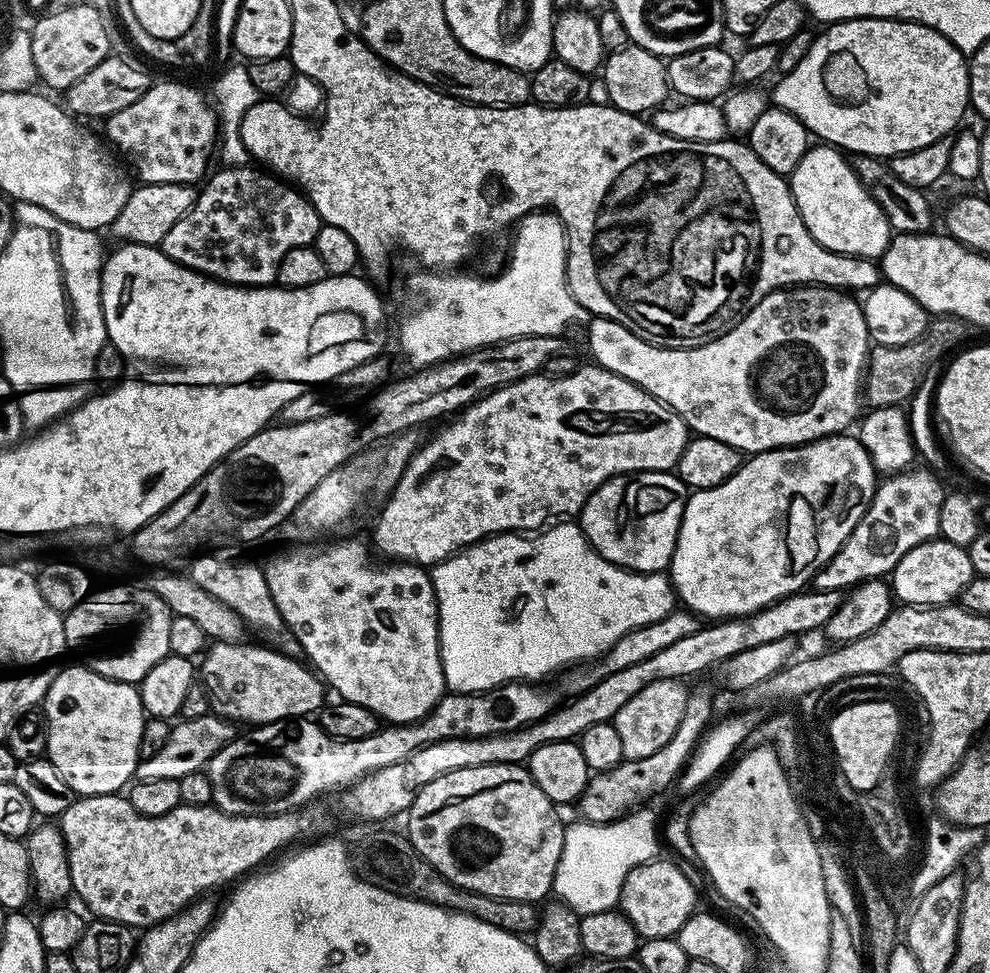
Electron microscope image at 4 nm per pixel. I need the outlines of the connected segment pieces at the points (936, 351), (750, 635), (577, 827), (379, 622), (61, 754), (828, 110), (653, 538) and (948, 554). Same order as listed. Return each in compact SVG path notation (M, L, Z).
M942 316L933 319L924 335L914 342L902 346L886 346L876 344L869 351L866 371L862 381L862 396L869 409L885 408L886 406L900 406L916 392L916 383L924 376L924 371L939 358L943 352L951 348L959 349L964 335L970 332L969 325L954 316Z
M801 590L795 596L779 600L768 608L756 612L752 616L729 618L707 626L697 627L694 634L686 634L686 638L666 646L659 654L654 654L638 666L626 666L626 670L614 670L614 674L597 680L590 690L571 702L543 716L538 722L527 724L503 736L483 736L477 740L443 740L430 746L422 746L412 756L394 766L386 766L377 772L364 776L357 784L349 784L339 793L340 804L348 816L356 820L388 820L391 816L407 813L408 807L414 802L416 793L422 790L434 778L442 778L450 770L466 770L470 766L486 766L487 764L518 764L523 765L531 752L538 746L558 742L559 740L576 740L590 726L598 726L615 721L618 710L638 694L650 682L662 680L683 681L684 676L698 676L717 666L724 664L730 658L742 654L742 650L754 650L754 646L766 646L778 638L787 636L799 637L800 632L812 632L823 629L830 618L839 610L845 598L844 592L834 590Z
M637 807L609 824L577 820L565 827L558 868L552 883L553 895L561 903L574 909L579 916L613 911L619 905L626 874L659 855L660 834L656 832L656 814L648 807Z
M340 538L329 546L325 552L292 552L289 556L276 556L269 564L263 565L266 586L270 586L270 594L282 614L284 624L288 631L296 639L307 663L322 677L325 685L332 688L337 693L339 699L349 700L358 706L366 706L375 716L379 716L381 721L389 725L413 724L415 720L421 720L435 704L440 701L440 697L445 695L446 685L444 683L444 671L440 661L440 611L436 605L436 595L432 585L431 575L419 564L406 564L403 562L388 562L375 564L368 557L370 548L367 543L356 538Z
M61 667L53 675L52 685L48 687L48 692L43 698L42 711L48 719L46 758L58 770L58 774L66 778L68 785L76 791L77 797L110 796L119 793L135 777L136 765L141 761L140 743L146 713L140 701L137 685L107 680L93 668L79 667Z
M869 18L866 20L841 20L827 25L828 28L821 36L817 35L812 41L810 50L806 50L806 58L794 66L794 70L783 73L779 77L776 89L771 89L770 100L775 107L781 108L784 112L794 114L794 118L801 120L813 137L817 141L828 146L835 146L848 154L859 154L862 156L879 156L881 158L891 158L918 150L922 146L930 146L930 142L938 142L938 138L947 136L957 131L960 119L964 116L964 111L969 111L968 102L968 60L965 53L957 50L950 41L942 34L938 34L934 29L927 28L925 24L916 24L912 20L877 20Z
M675 471L670 472L634 472L627 476L615 476L601 486L584 503L578 523L599 556L629 572L664 572L672 563L672 551L678 538L678 530L684 513L686 489Z
M935 538L914 546L890 573L890 587L900 604L950 604L970 583L974 573L967 548L943 538Z

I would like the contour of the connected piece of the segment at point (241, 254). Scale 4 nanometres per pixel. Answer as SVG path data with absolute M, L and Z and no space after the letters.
M224 166L221 169L221 172L213 171L203 181L202 187L204 189L202 187L199 189L194 206L178 222L174 222L170 234L166 234L166 238L162 238L162 242L158 247L161 252L166 253L174 262L178 262L187 268L193 268L194 271L201 272L204 276L213 276L215 280L221 280L223 284L243 284L245 288L263 288L275 285L276 275L278 274L278 262L282 262L283 256L289 250L294 250L298 246L309 246L315 241L322 223L318 210L312 205L312 201L308 199L307 195L301 192L299 188L285 182L283 179L277 178L275 175L269 174L267 171L261 170L259 167Z

